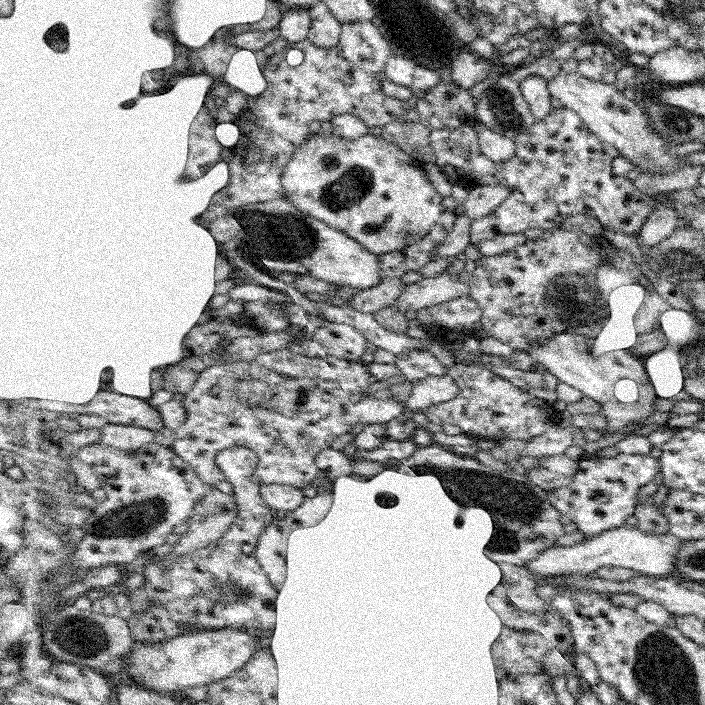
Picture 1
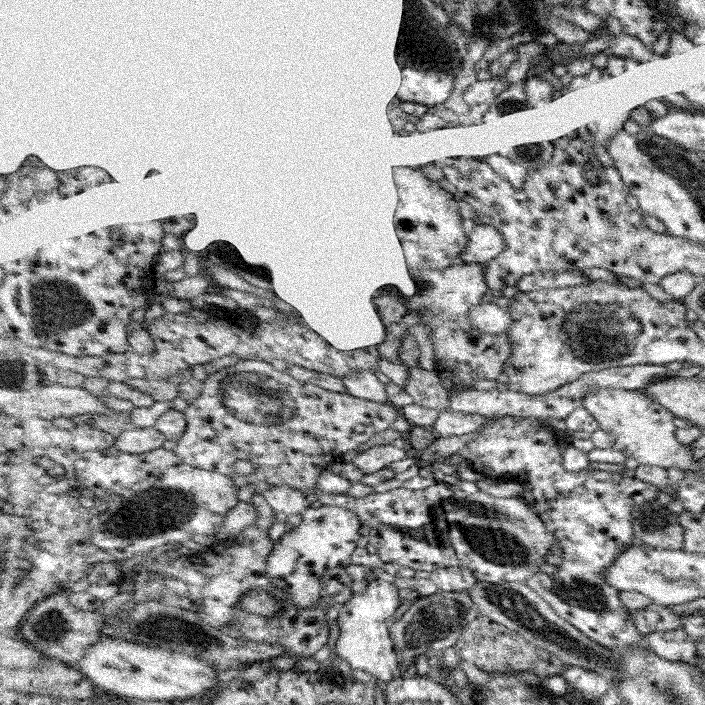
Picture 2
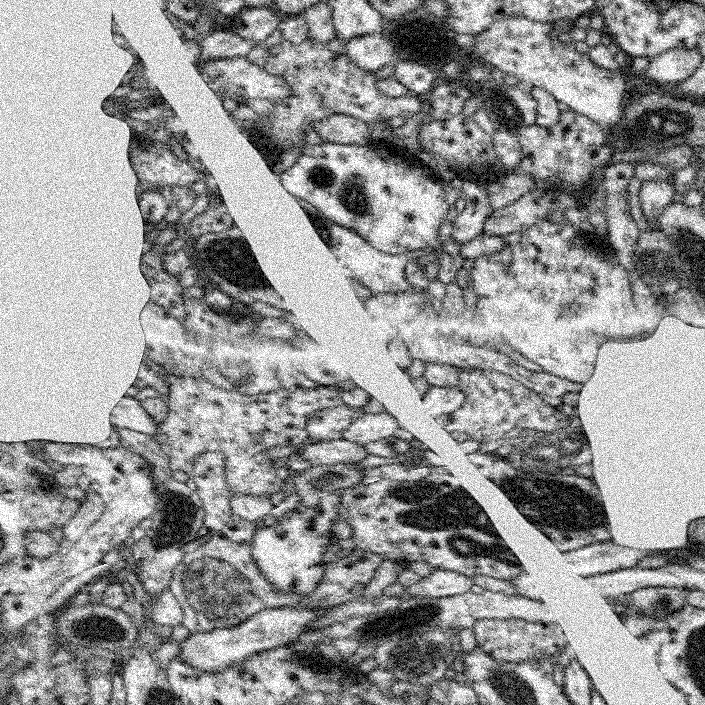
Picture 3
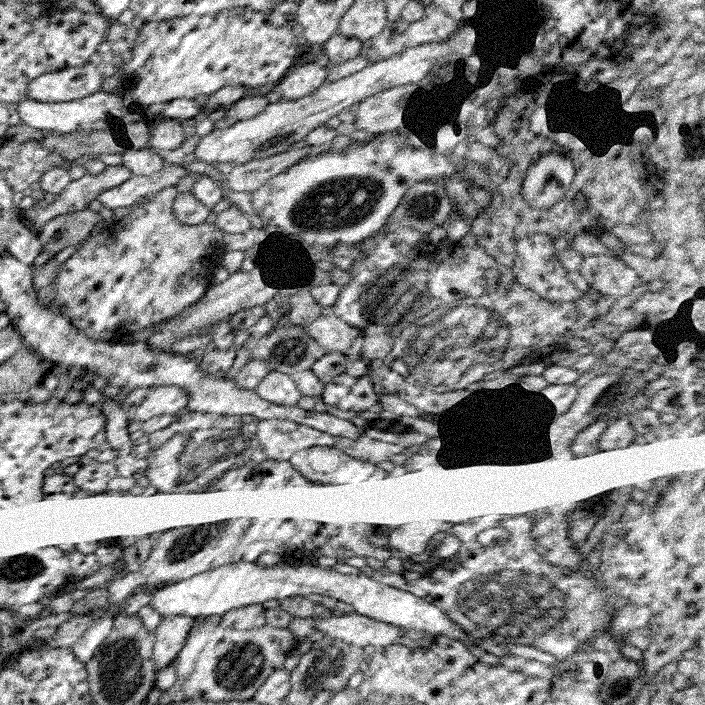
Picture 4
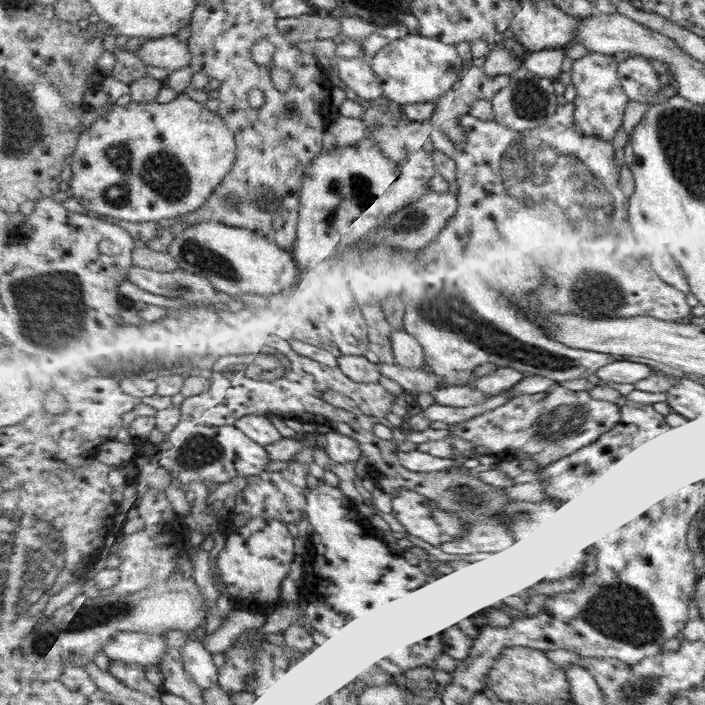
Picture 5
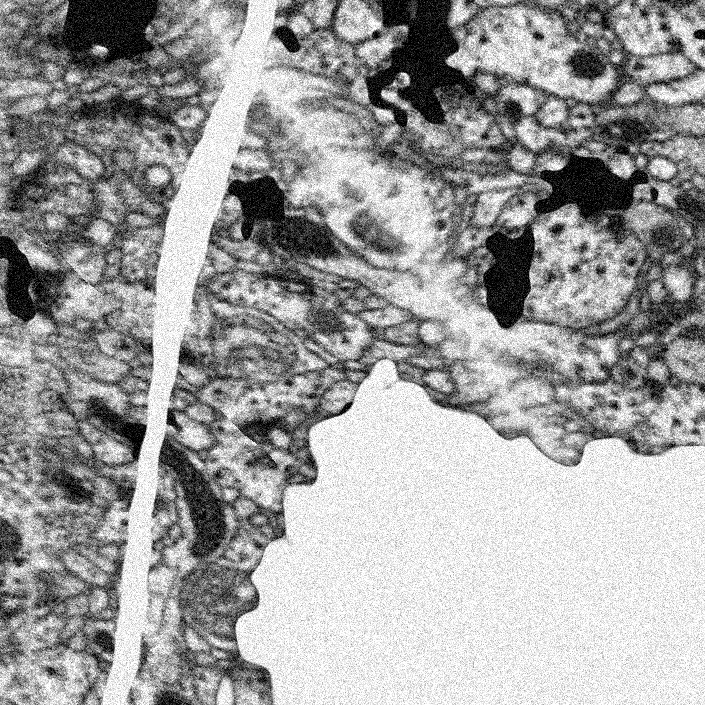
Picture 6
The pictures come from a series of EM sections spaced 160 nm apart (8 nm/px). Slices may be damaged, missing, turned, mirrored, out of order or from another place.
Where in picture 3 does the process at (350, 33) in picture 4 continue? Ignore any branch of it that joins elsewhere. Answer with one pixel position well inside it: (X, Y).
(356, 19)

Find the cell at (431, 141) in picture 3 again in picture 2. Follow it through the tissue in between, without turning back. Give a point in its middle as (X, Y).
(564, 222)

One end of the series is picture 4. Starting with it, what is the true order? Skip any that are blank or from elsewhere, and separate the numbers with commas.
4, 6, 3, 1, 2, 5

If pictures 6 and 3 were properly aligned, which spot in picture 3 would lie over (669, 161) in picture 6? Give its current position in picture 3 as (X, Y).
(656, 175)

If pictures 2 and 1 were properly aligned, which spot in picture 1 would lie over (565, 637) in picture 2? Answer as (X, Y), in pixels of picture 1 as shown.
(562, 619)

